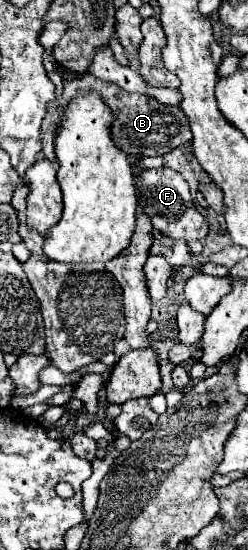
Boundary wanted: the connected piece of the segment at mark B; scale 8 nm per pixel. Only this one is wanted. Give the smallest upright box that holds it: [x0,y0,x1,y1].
[41,74,193,160]

